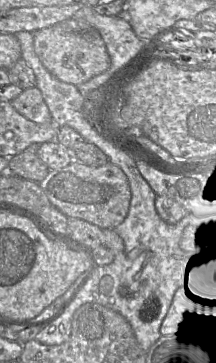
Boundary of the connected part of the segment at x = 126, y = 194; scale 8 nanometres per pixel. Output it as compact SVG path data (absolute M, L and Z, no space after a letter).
M74 160L64 169L50 170L47 177L38 184L50 203L68 218L84 220L102 230L114 230L129 214L132 199L129 180L112 163L93 167Z

